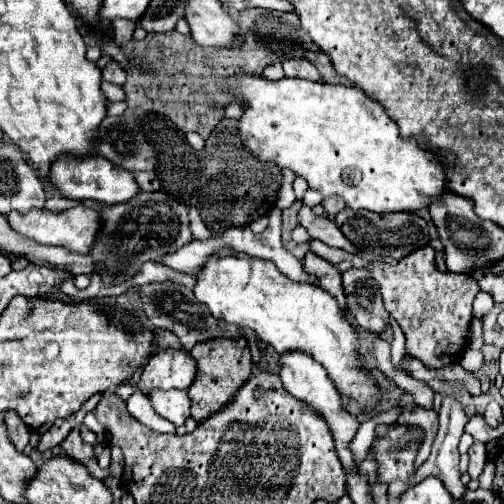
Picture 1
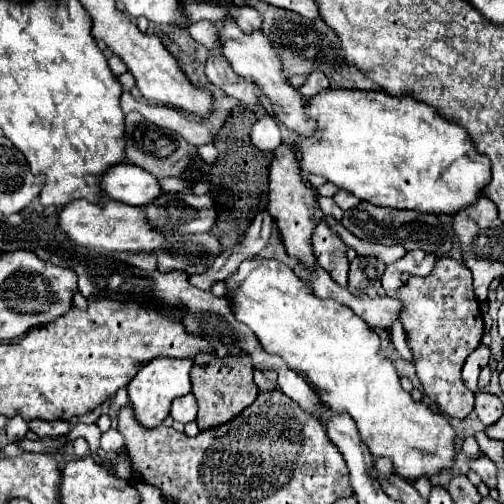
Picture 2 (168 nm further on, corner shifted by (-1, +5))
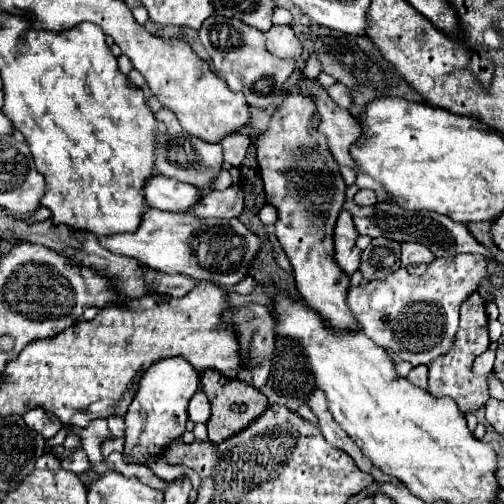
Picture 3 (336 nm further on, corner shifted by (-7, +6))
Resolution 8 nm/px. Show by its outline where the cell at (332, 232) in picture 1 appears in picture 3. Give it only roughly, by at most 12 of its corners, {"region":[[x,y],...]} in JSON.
{"region":[[401,244],[401,264],[431,264],[435,254],[423,244]]}

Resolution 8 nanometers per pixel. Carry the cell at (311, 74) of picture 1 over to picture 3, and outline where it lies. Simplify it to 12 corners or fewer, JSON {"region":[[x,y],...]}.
{"region":[[335,84],[327,94],[337,106],[349,110],[353,106],[351,90]]}

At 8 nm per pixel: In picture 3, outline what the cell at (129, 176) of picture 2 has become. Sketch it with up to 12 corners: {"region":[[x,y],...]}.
{"region":[[165,176],[145,186],[151,208],[189,212],[201,190]]}

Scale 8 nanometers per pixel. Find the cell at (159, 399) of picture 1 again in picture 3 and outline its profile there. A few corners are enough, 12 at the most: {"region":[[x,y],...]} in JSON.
{"region":[[199,390],[189,402],[189,420],[207,424],[209,398]]}

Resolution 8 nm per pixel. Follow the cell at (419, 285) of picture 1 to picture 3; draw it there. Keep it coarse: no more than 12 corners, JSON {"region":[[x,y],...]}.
{"region":[[485,302],[461,306],[451,350],[429,364],[427,390],[463,414],[489,400],[487,378],[471,372],[489,348]]}

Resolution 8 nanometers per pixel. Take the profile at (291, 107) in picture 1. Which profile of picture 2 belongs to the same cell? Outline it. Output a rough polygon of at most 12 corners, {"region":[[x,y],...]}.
{"region":[[383,91],[305,99],[305,173],[455,213],[489,183],[461,125]]}

